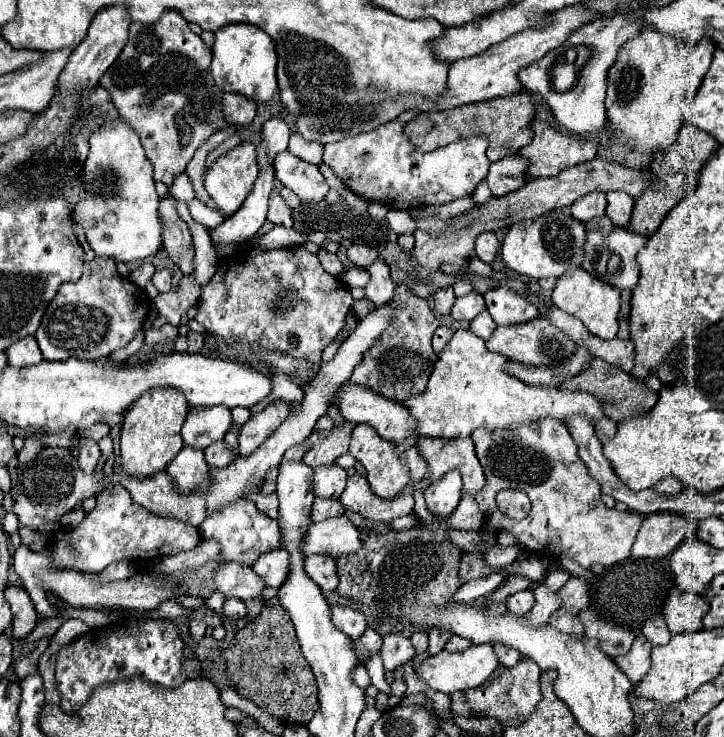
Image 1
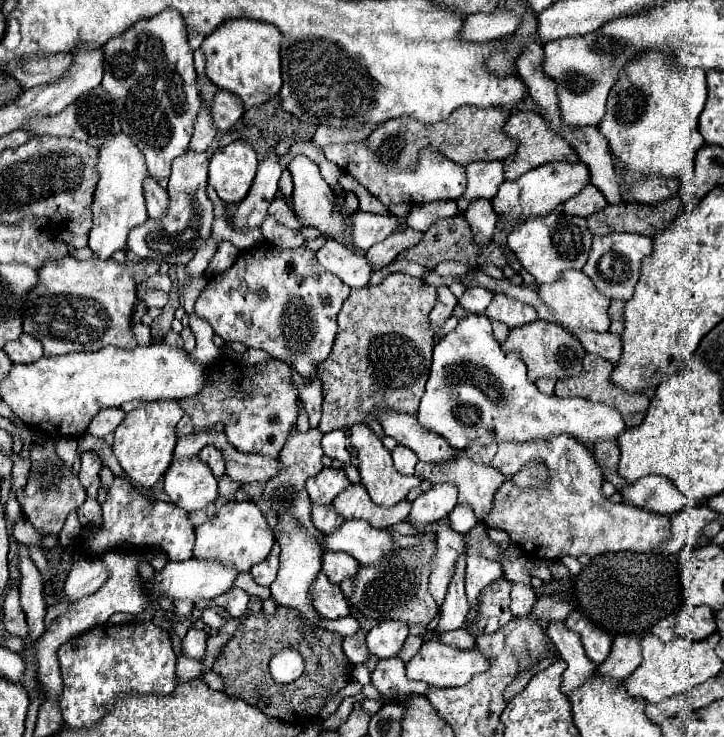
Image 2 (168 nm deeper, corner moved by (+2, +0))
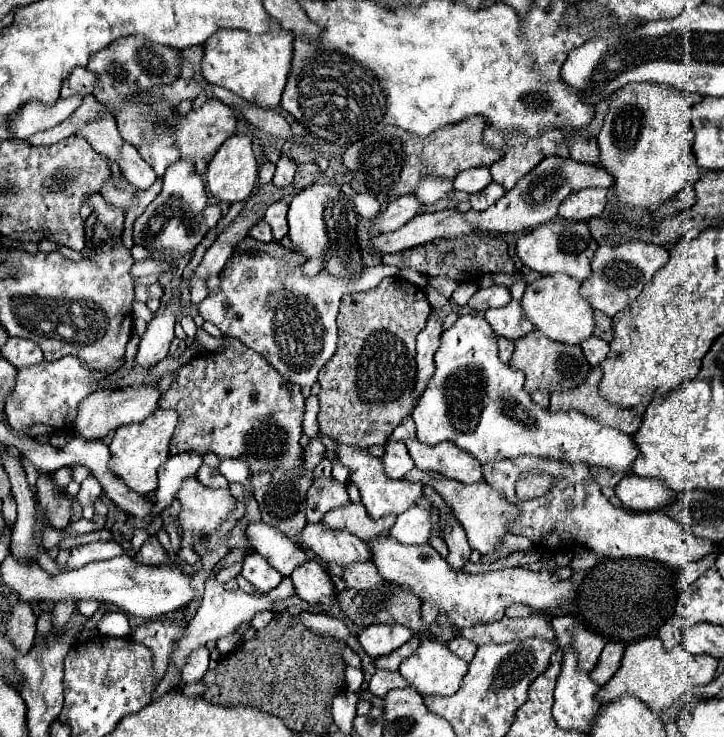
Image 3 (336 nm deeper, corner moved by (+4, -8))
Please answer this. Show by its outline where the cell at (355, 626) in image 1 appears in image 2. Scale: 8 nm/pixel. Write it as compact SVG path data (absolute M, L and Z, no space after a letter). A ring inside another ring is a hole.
M322 570L318 572L316 580L310 586L310 598L312 598L314 610L318 610L318 614L322 618L336 620L336 618L348 616L348 612L350 612L350 606L344 598L340 586L330 582Z

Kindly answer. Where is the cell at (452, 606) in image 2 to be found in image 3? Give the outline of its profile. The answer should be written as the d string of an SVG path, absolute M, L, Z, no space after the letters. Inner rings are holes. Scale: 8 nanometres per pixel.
M454 514L450 516L450 530L444 534L444 542L448 544L448 558L446 562L452 566L452 570L464 570L466 562L470 560L470 546L468 546L468 540L466 540L466 534L464 534L464 528L456 522Z

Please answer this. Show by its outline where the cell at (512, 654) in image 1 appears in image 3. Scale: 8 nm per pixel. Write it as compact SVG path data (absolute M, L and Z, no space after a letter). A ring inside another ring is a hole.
M376 536L368 540L368 550L372 550L370 562L376 566L378 574L384 580L410 588L420 600L430 600L434 606L442 608L446 616L452 618L456 628L498 622L500 618L504 618L506 608L516 602L528 604L532 610L546 610L552 606L560 606L576 594L572 580L562 582L556 578L556 574L530 572L526 568L504 568L484 574L454 572L430 544L406 546L396 542L394 538Z

